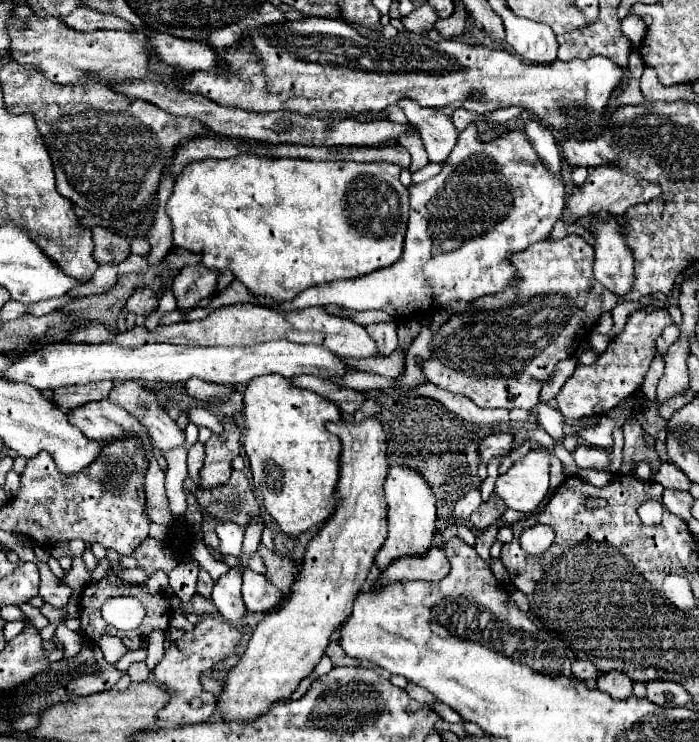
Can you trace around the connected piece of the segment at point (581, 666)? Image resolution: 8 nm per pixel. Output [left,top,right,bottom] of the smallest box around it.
[573,660,597,680]

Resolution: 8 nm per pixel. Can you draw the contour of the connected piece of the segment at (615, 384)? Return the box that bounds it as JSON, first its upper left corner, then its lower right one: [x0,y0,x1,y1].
[557,308,671,418]

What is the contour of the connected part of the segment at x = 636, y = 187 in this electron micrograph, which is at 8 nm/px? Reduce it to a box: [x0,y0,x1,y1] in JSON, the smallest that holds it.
[561,166,661,224]

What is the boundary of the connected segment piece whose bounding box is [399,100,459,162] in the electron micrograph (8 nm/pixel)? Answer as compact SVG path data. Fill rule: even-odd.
M399 100L399 108L405 112L409 124L419 132L429 154L429 162L445 162L459 138L451 118L439 110L423 108L413 100Z

